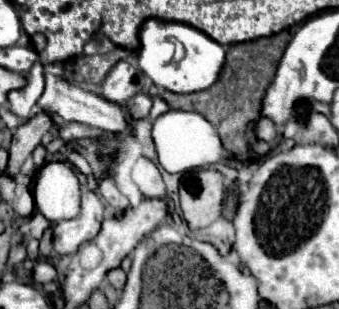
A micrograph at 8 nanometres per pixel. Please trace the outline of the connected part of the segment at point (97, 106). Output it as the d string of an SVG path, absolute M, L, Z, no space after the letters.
M45 74L45 92L39 100L39 108L59 116L65 122L81 122L93 128L101 128L101 130L109 130L109 132L127 132L127 122L121 114L121 106L107 102L105 98L101 98L99 94L93 92L85 92L79 86L75 86L73 82L69 82L63 74Z

